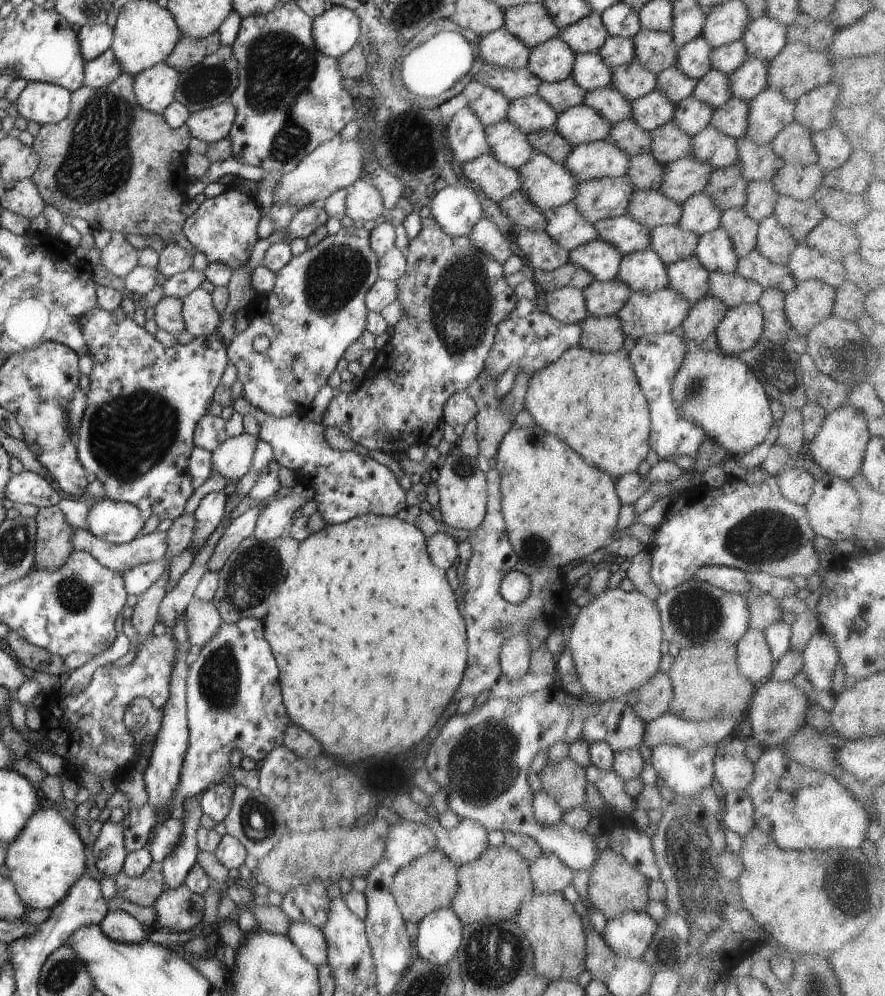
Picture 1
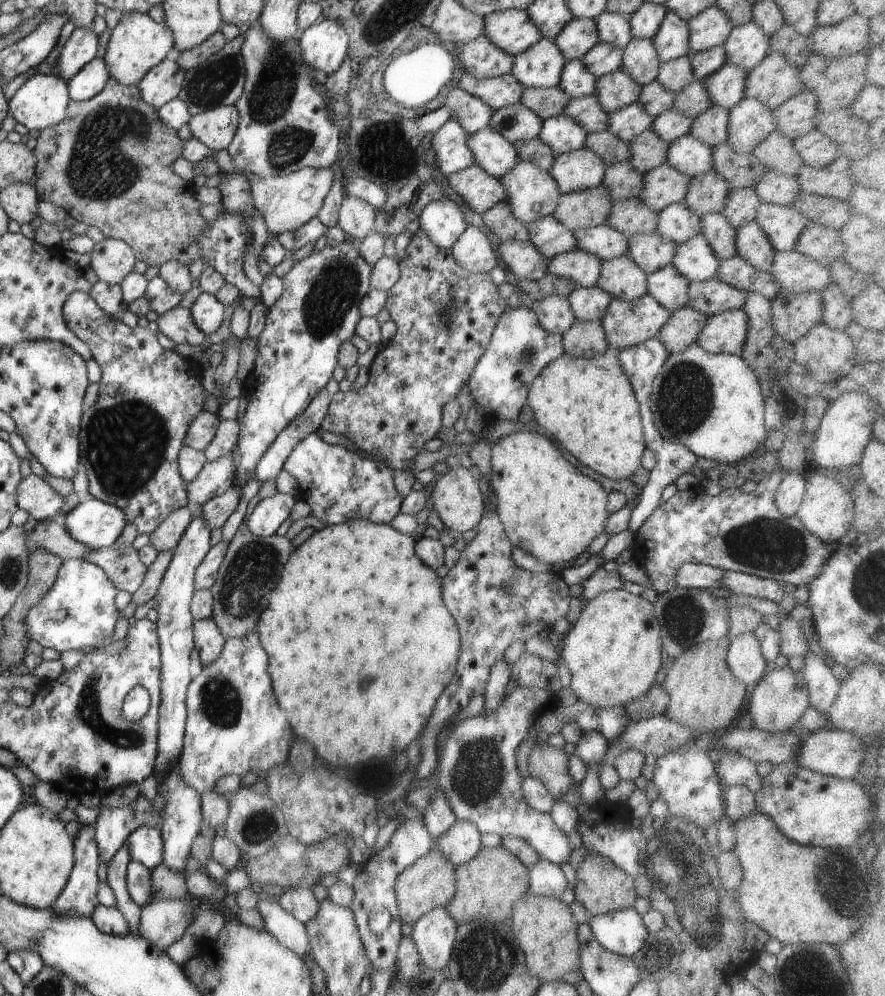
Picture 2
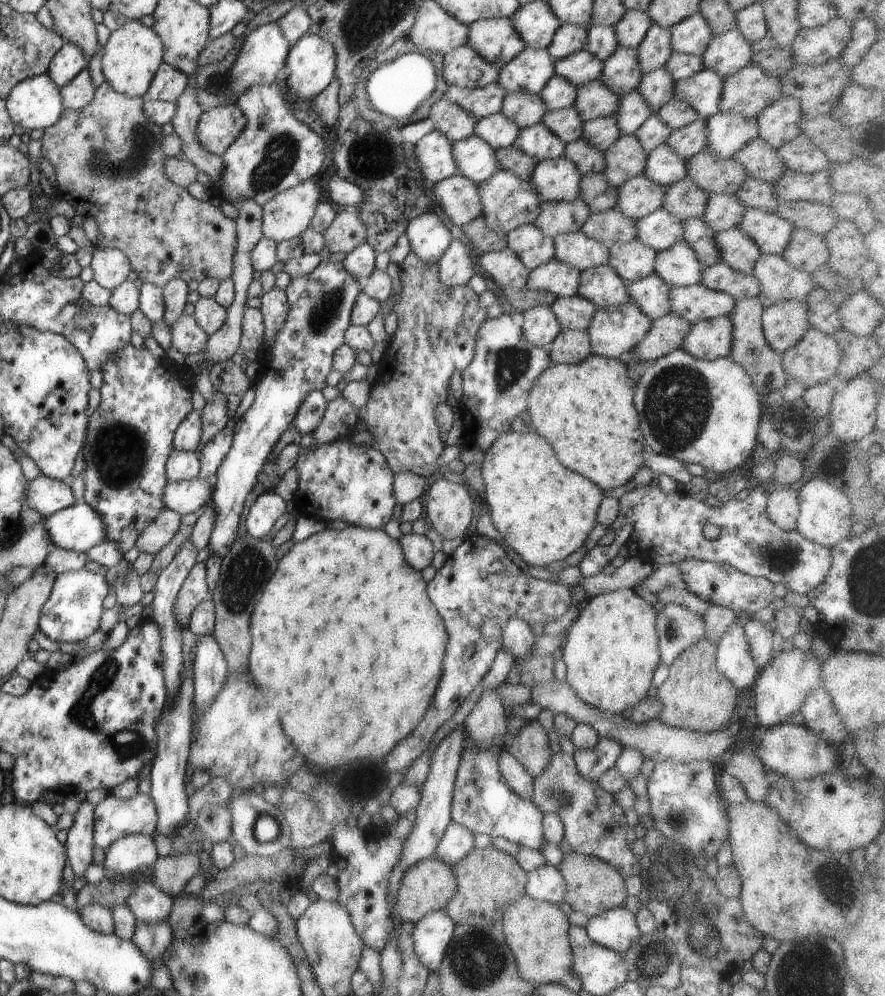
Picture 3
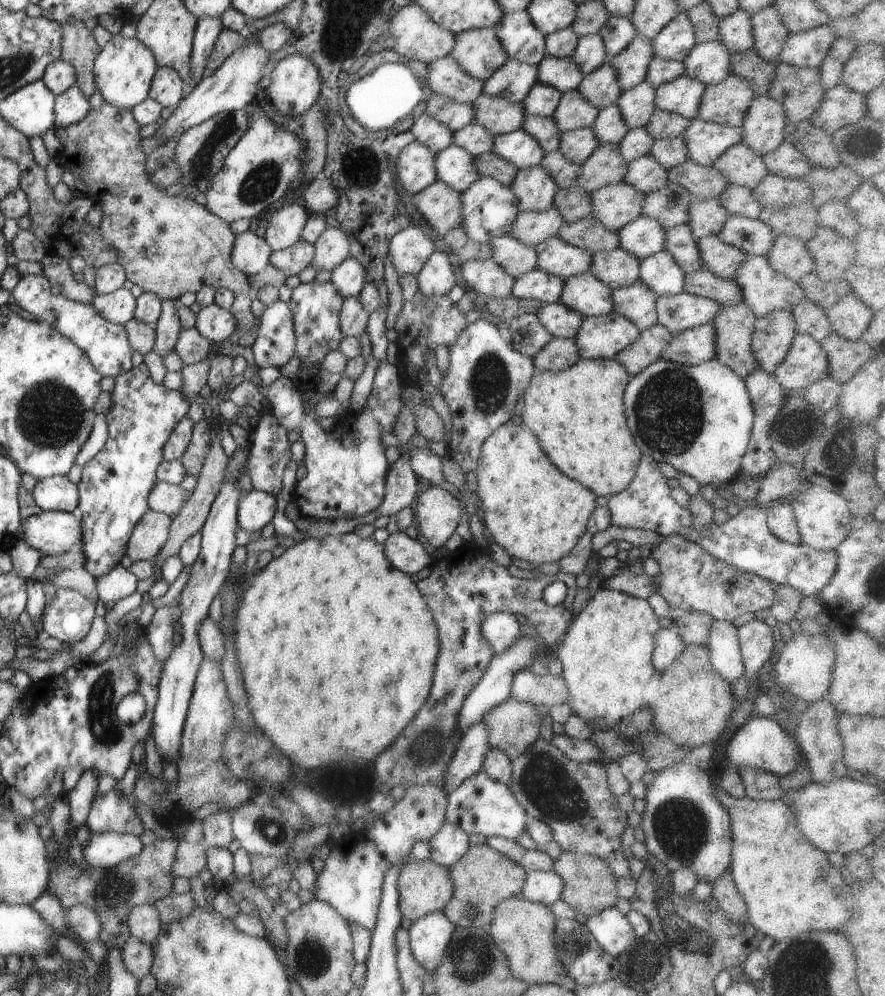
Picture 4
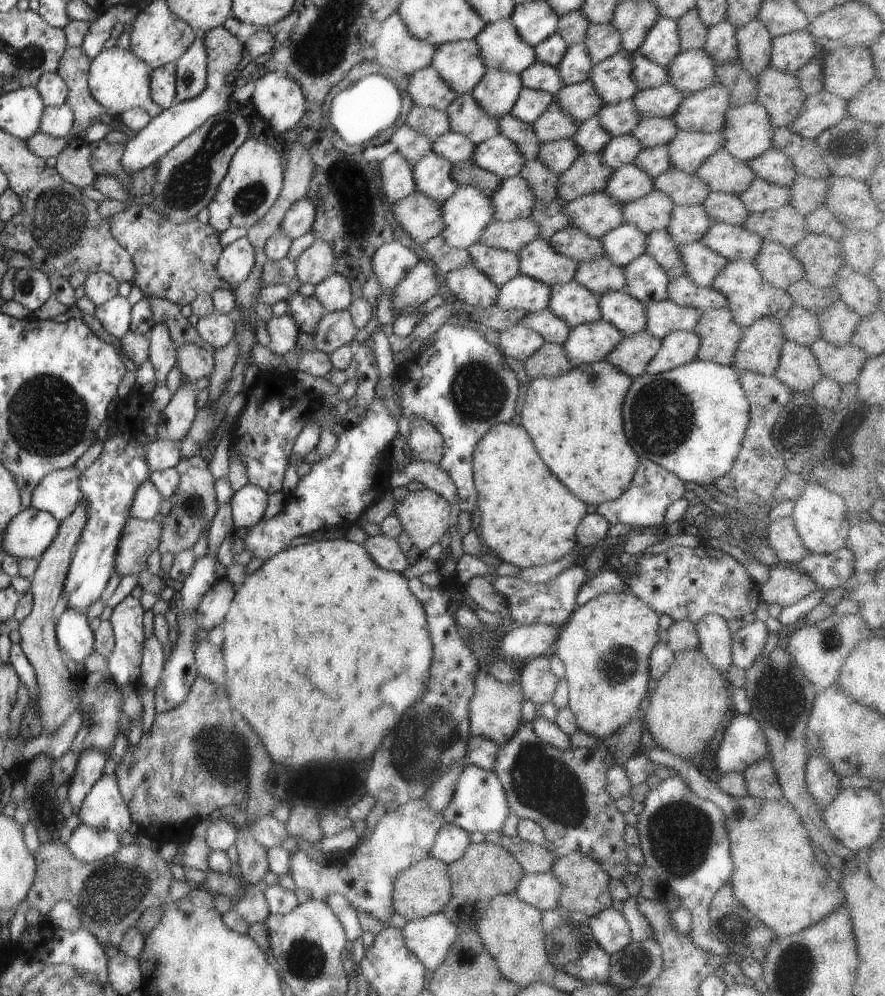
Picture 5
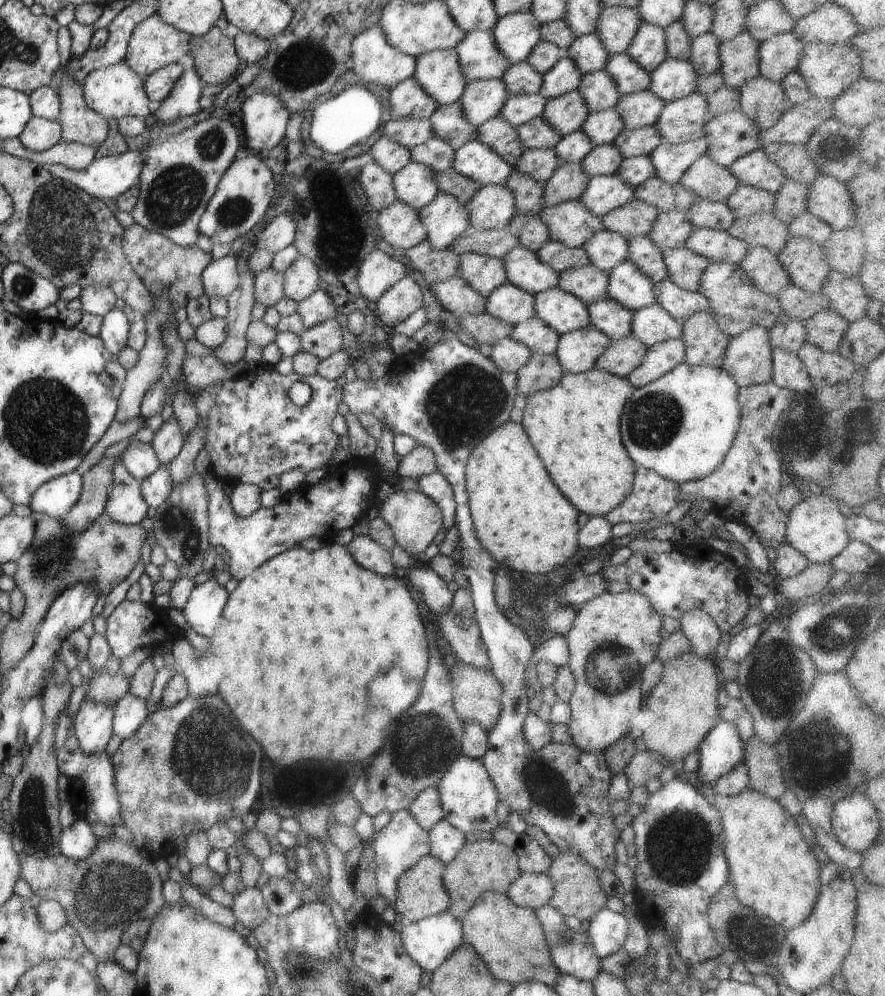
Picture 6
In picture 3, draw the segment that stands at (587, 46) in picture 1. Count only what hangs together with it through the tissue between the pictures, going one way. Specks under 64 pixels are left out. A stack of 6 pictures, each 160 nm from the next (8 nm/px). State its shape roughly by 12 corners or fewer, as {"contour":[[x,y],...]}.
{"contour":[[562,23],[548,54],[560,60],[584,50],[587,28]]}

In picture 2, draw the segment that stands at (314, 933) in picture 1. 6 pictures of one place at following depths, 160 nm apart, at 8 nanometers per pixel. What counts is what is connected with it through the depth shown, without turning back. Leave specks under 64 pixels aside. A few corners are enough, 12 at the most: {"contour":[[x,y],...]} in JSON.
{"contour":[[260,900],[263,928],[302,958],[311,955],[305,924],[275,900]]}

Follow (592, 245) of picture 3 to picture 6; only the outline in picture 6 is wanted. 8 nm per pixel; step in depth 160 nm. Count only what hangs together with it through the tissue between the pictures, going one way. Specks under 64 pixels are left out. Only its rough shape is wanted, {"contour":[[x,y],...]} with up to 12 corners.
{"contour":[[516,246],[501,260],[506,282],[535,295],[559,274]]}

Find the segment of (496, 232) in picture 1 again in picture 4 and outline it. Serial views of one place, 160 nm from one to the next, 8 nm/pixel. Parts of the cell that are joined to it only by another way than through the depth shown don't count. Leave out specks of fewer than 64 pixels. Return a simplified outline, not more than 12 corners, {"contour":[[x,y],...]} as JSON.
{"contour":[[435,251],[416,274],[424,296],[448,295],[456,274]]}

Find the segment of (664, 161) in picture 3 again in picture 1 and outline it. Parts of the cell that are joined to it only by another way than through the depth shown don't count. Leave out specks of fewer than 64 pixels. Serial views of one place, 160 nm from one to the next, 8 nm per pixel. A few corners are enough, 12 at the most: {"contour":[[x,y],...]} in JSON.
{"contour":[[704,127],[690,156],[714,169],[738,164],[736,139]]}

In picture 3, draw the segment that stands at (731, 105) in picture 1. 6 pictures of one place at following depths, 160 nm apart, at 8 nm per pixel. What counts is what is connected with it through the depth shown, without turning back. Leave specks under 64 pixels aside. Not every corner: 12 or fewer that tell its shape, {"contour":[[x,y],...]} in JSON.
{"contour":[[707,120],[674,129],[664,143],[689,159],[707,146]]}

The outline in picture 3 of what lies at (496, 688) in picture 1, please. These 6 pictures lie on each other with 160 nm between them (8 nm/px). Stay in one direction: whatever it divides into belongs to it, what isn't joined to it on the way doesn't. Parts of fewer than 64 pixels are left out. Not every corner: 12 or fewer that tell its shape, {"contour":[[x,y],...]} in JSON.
{"contour":[[463,539],[426,584],[448,630],[420,724],[384,758],[405,773],[488,674],[502,626],[547,624],[570,585],[498,542]]}

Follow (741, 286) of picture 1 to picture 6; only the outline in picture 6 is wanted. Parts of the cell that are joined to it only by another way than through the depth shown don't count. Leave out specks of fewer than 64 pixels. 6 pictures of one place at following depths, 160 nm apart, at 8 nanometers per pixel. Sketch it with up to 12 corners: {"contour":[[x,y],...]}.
{"contour":[[658,303],[633,312],[631,335],[647,347],[680,339]]}

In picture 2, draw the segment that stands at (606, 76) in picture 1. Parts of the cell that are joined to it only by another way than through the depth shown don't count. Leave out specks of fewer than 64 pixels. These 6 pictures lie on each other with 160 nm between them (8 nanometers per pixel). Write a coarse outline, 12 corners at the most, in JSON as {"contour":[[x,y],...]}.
{"contour":[[580,58],[566,61],[557,84],[571,99],[595,94]]}

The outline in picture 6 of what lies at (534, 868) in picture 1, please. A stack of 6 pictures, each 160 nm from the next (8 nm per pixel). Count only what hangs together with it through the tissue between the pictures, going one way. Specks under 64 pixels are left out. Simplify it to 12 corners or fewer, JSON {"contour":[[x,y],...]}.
{"contour":[[521,873],[506,894],[536,910],[549,904],[547,873]]}

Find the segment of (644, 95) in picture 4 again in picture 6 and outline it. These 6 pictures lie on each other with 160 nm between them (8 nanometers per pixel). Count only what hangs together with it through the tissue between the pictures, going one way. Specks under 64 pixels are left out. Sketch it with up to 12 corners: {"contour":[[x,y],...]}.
{"contour":[[614,108],[589,113],[581,131],[594,145],[612,143],[624,128]]}

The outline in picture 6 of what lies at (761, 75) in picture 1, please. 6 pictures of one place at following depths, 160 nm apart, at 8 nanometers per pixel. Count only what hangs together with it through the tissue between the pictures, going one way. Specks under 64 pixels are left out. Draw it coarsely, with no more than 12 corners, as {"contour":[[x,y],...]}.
{"contour":[[652,91],[622,95],[615,111],[632,130],[655,125],[665,104]]}

